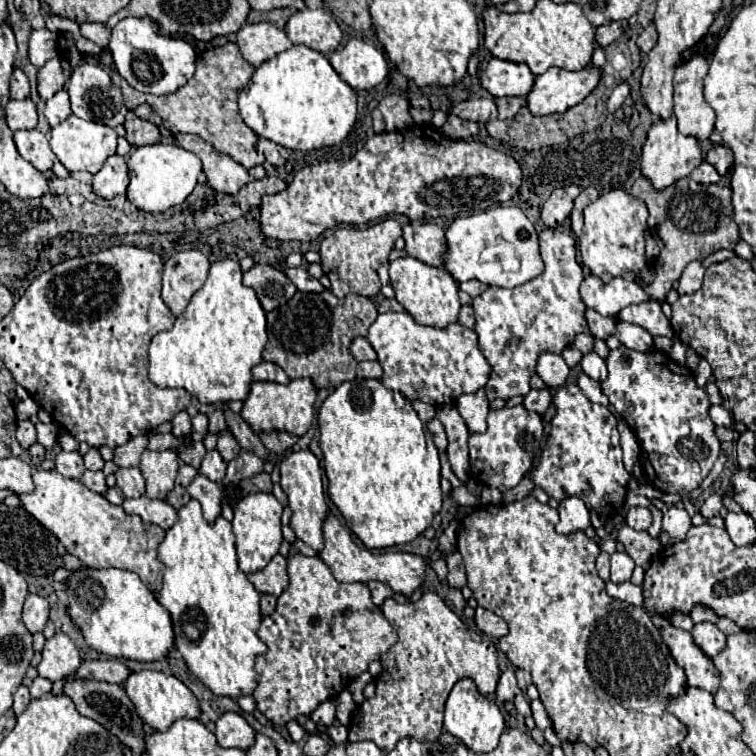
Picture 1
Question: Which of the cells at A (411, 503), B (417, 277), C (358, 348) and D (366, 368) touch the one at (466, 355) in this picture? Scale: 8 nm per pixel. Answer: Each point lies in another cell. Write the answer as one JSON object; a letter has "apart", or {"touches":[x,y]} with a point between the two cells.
{"A":{"touches":[387,388]},"B":{"touches":[427,325]},"C":{"touches":[372,347]},"D":{"touches":[381,369]}}

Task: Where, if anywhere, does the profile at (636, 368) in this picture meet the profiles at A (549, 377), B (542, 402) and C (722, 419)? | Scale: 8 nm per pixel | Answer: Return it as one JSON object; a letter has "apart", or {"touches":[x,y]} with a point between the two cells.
{"A":"apart","B":"apart","C":{"touches":[711,416]}}

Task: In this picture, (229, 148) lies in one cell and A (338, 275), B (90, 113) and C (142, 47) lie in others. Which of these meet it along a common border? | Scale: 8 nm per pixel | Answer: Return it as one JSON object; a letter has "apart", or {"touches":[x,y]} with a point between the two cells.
{"A":"apart","B":{"touches":[120,90]},"C":{"touches":[154,93]}}

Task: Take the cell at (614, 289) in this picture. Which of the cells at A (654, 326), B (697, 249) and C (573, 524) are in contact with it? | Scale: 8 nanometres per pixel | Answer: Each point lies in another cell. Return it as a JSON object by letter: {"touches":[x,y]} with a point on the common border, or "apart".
{"A":{"touches":[630,305]},"B":{"touches":[645,291]},"C":"apart"}

